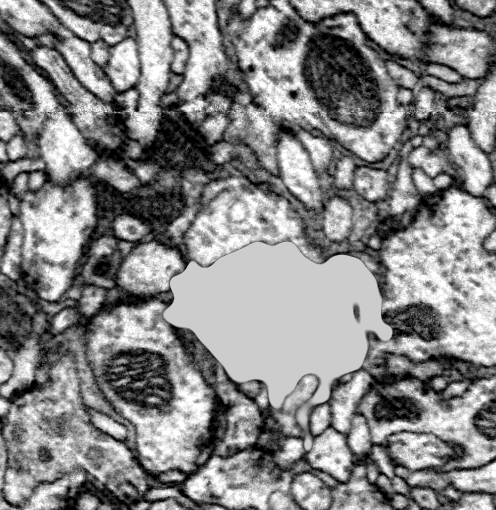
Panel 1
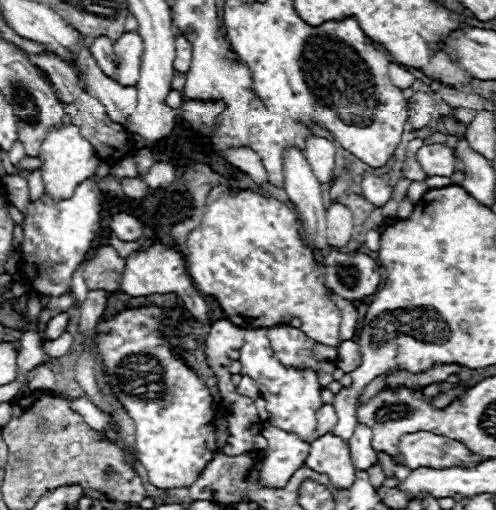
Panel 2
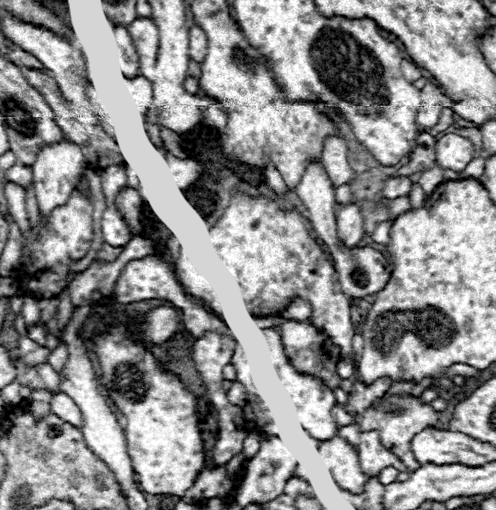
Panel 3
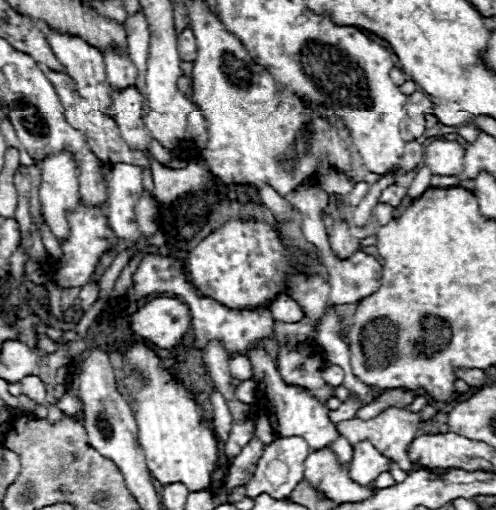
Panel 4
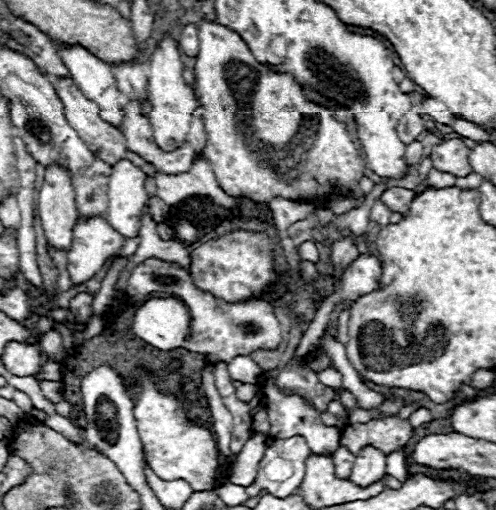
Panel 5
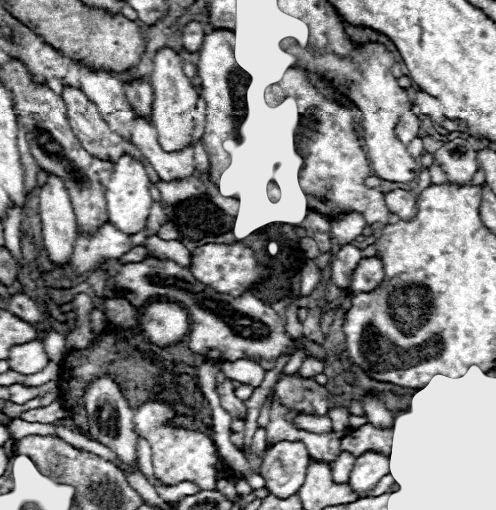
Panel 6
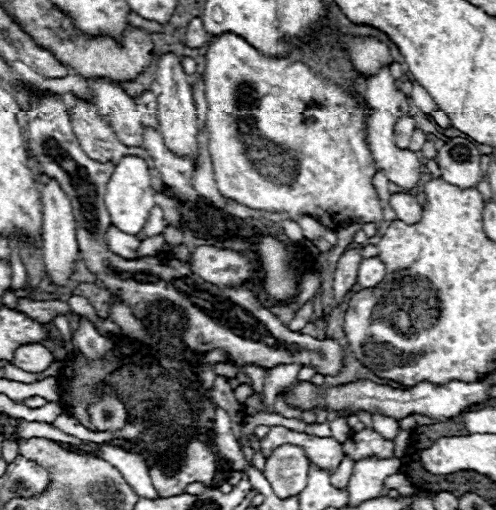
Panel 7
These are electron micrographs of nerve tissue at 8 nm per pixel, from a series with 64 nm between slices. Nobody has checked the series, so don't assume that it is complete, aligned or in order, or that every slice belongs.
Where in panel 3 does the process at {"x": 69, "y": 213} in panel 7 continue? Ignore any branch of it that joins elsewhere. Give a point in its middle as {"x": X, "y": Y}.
{"x": 59, "y": 168}

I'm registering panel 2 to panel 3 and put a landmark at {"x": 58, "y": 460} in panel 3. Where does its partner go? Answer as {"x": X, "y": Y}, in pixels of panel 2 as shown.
{"x": 65, "y": 456}

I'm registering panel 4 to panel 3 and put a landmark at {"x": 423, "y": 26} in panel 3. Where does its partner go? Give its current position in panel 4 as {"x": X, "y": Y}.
{"x": 412, "y": 32}

